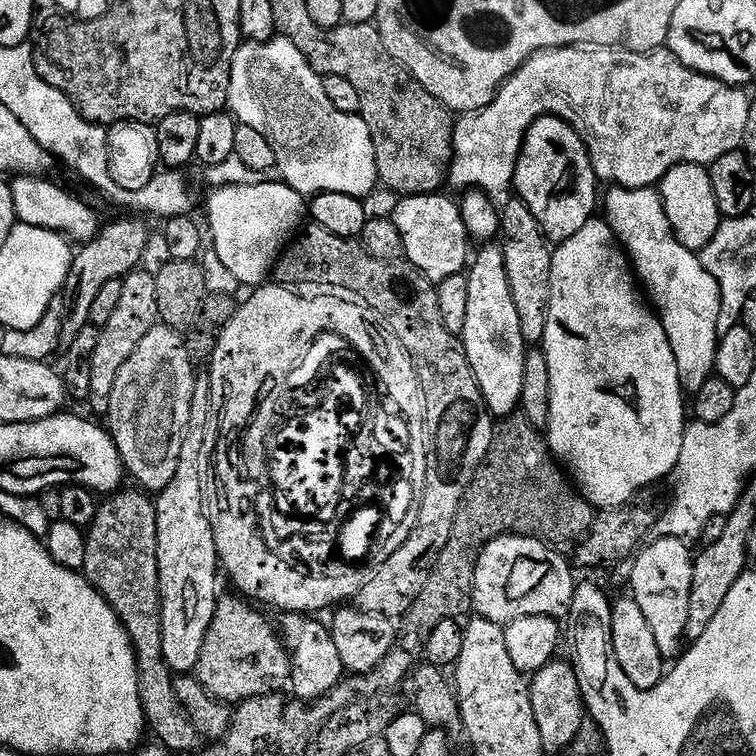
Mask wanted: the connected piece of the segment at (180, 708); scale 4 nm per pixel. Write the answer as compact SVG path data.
M117 490L99 505L94 522L86 530L86 562L84 576L104 595L106 602L118 614L122 626L132 643L138 672L138 694L142 702L146 728L157 736L169 753L192 752L202 744L200 731L192 725L187 708L176 697L174 673L164 661L160 626L160 579L158 578L158 526L155 503L143 491Z

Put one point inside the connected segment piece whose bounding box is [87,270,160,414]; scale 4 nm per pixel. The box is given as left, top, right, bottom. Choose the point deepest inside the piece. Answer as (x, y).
(137, 313)

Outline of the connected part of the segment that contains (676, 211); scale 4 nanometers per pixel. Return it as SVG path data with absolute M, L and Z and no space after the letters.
M679 164L660 179L658 191L666 210L666 218L670 218L674 238L678 238L686 250L697 254L703 252L706 246L710 246L714 234L718 234L722 219L718 198L714 198L711 171L702 164Z

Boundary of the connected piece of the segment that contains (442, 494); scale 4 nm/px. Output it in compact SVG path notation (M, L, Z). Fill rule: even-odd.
M309 223L289 243L287 249L280 253L280 259L277 260L274 269L274 280L280 286L322 284L334 287L331 289L351 294L364 307L369 308L375 316L379 316L381 324L387 331L396 335L398 342L414 362L418 380L424 380L424 392L428 392L428 436L432 439L432 456L428 456L428 472L422 478L424 493L421 491L418 496L421 510L417 525L414 526L413 532L406 542L403 542L394 554L379 561L380 565L377 566L376 573L373 571L369 575L365 586L354 599L362 612L382 614L393 618L404 617L410 610L411 604L418 598L422 588L426 586L431 568L438 560L446 542L449 541L449 529L454 523L463 494L474 478L478 466L486 458L486 450L490 450L494 417L484 405L484 399L478 390L478 382L470 370L463 339L457 333L446 330L446 322L442 322L442 313L438 310L436 285L430 283L407 260L382 262L382 258L371 256L363 244L356 240L338 238L338 234L330 234L330 230L322 230L322 226Z

